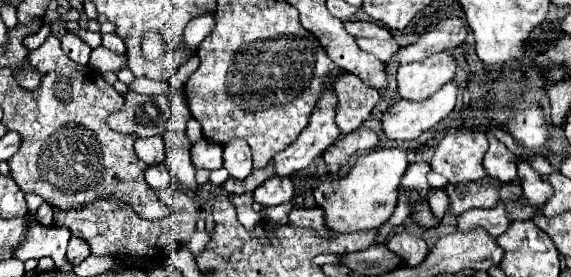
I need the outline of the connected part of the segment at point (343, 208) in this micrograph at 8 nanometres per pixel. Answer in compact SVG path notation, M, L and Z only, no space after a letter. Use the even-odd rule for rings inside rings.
M380 148L366 156L360 156L352 172L336 184L316 188L314 196L318 206L326 214L328 228L336 232L356 232L356 230L368 230L378 228L384 224L398 202L398 186L408 168L406 152L400 148Z

